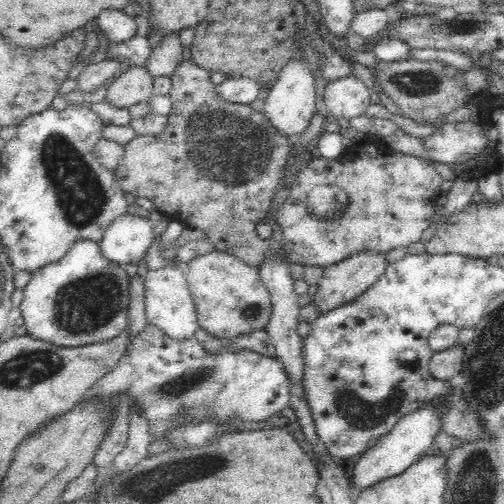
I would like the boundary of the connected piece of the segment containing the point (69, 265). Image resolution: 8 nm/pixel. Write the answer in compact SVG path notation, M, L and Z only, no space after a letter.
M80 239L59 261L31 274L19 308L28 336L72 348L117 338L127 328L129 300L129 276L124 266L104 258L99 243Z

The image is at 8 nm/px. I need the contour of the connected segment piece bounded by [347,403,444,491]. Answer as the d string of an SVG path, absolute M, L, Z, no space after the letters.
M426 404L418 410L406 414L400 418L388 434L379 437L379 441L373 447L366 449L360 456L353 459L352 466L348 466L350 484L363 491L365 488L380 482L386 478L399 476L411 465L414 465L433 443L436 434L440 432L440 418L442 418L443 406Z

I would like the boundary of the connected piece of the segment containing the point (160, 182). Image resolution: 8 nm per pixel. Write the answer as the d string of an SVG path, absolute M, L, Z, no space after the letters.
M182 59L171 74L172 108L167 114L164 132L154 136L136 135L123 144L124 156L113 171L116 182L124 192L148 198L155 208L170 221L182 221L185 226L204 232L204 238L215 250L227 252L250 266L259 268L268 257L285 258L283 230L275 227L275 234L262 239L255 231L256 224L268 216L276 187L285 174L287 156L292 152L292 142L270 123L263 112L249 105L226 102L218 97L215 84L210 81L210 71L192 60Z

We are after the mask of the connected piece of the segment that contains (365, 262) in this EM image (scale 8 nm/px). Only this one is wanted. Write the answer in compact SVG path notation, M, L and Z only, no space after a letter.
M360 251L343 258L336 264L323 268L323 275L317 283L317 291L312 296L318 313L326 314L329 310L338 305L349 303L363 293L370 285L373 285L377 278L387 267L385 254L380 251Z

